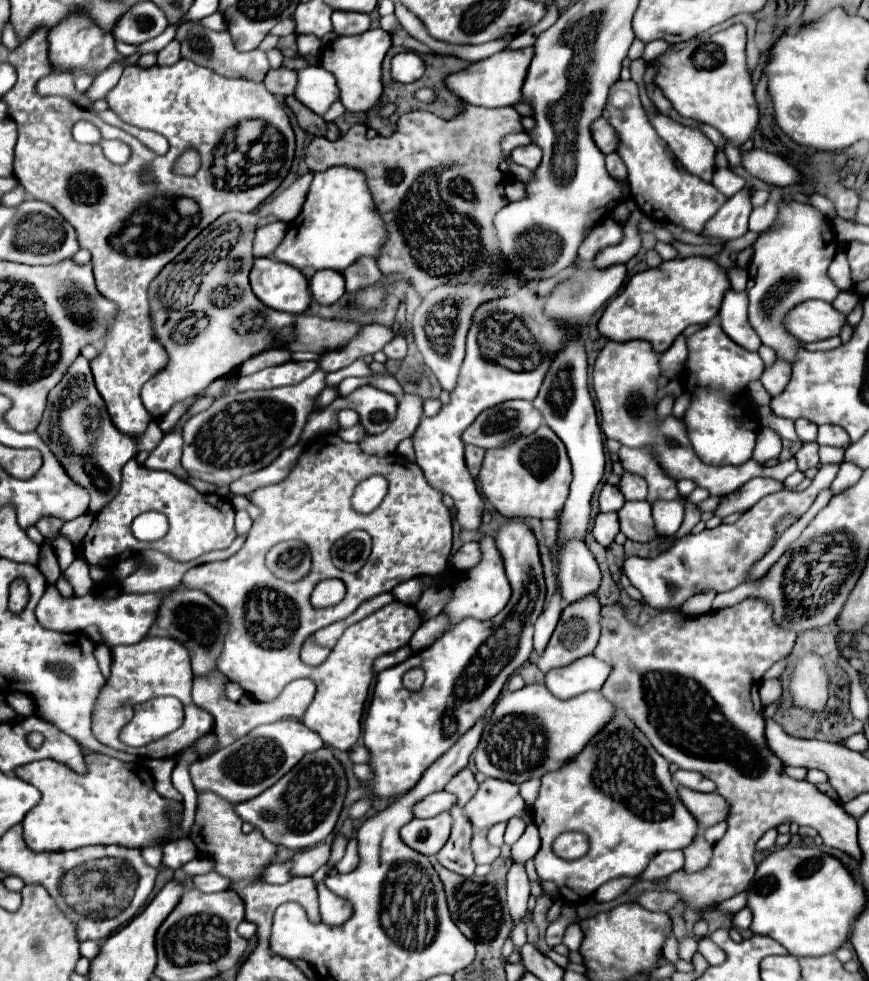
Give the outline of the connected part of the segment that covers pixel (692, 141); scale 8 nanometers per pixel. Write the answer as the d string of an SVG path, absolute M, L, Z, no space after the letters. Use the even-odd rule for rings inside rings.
M663 114L653 116L651 124L687 172L699 176L705 182L713 180L717 168L715 146L705 134L701 134L697 128L683 126Z

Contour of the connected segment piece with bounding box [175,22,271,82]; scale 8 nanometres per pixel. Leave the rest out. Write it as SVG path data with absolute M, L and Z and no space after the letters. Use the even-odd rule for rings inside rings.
M185 22L177 30L175 38L181 42L181 56L183 58L189 58L199 66L207 66L213 72L217 72L221 76L227 76L227 78L247 78L247 80L261 82L265 78L265 74L269 72L269 68L271 68L265 52L259 50L259 48L251 50L251 52L237 52L227 30L213 32L213 30L207 30L203 26L199 26L199 22Z

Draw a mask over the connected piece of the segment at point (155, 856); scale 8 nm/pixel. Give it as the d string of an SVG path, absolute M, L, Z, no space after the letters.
M149 846L141 850L141 854L147 864L160 868L162 862L162 849L160 846Z

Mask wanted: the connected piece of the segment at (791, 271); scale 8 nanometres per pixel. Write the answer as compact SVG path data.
M795 200L779 202L779 214L773 226L775 228L771 232L759 236L753 244L753 260L747 266L749 278L753 278L755 282L755 286L747 292L749 324L755 328L763 344L771 346L775 354L785 356L785 360L793 362L799 340L785 332L781 320L799 302L811 298L833 302L837 298L839 290L827 274L827 268L837 252L837 240L829 218L825 218L813 206Z

